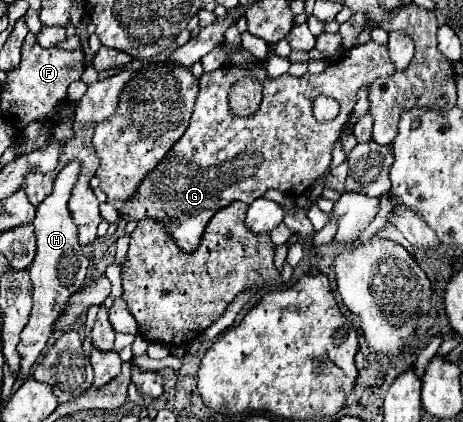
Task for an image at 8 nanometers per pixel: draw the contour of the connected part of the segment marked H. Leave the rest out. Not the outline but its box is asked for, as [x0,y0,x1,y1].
[16,163,88,381]

